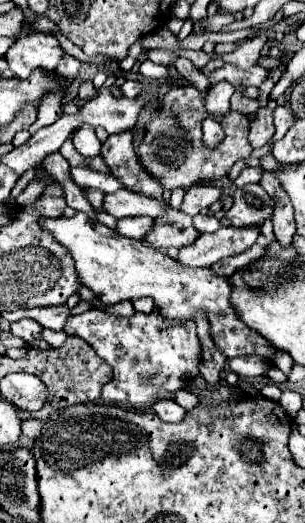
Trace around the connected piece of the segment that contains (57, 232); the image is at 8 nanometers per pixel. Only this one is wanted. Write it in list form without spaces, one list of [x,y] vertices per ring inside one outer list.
[[[77,212],[71,218],[61,216],[55,220],[41,220],[41,226],[69,248],[81,282],[91,288],[103,304],[153,298],[155,308],[165,318],[185,322],[195,320],[201,314],[209,320],[209,332],[215,346],[229,360],[243,354],[255,354],[265,360],[267,368],[273,366],[277,348],[273,348],[259,332],[253,332],[241,324],[241,316],[237,316],[237,310],[229,300],[233,286],[229,284],[227,276],[217,276],[211,268],[185,268],[145,242],[129,240],[113,228],[93,224],[83,212]]]

